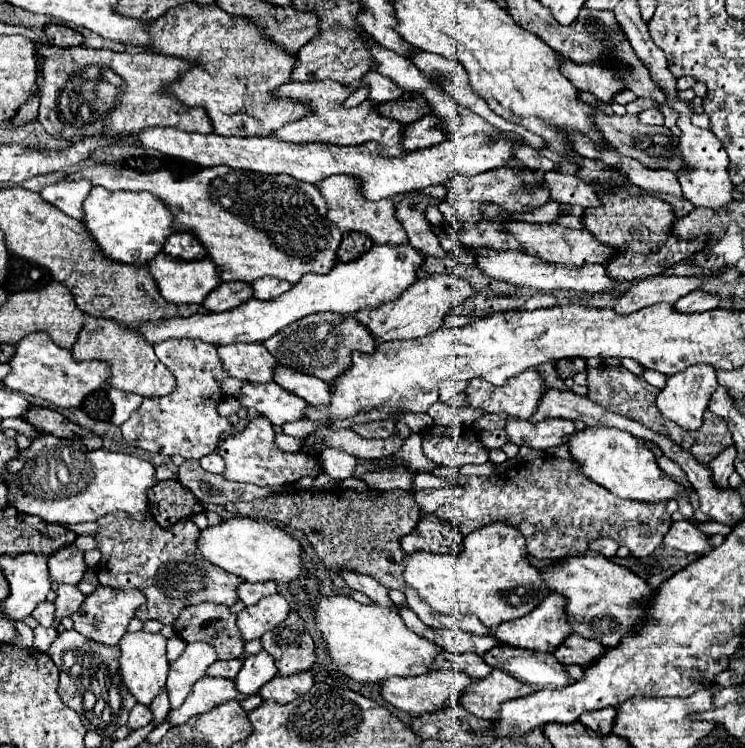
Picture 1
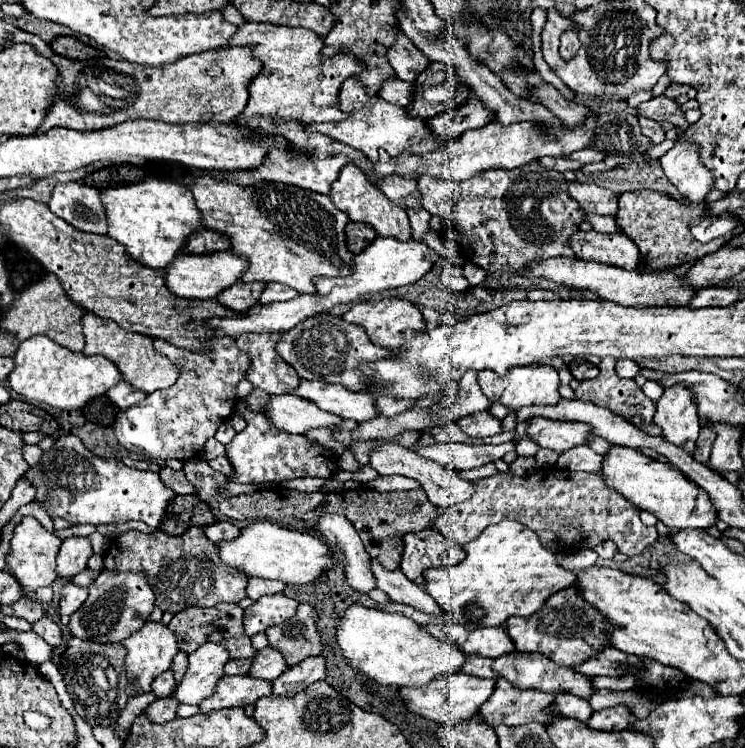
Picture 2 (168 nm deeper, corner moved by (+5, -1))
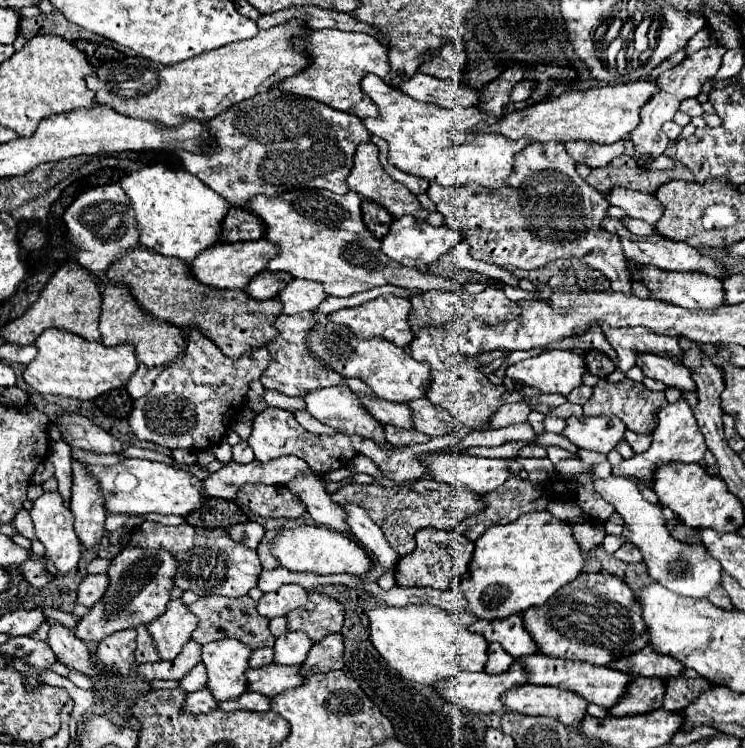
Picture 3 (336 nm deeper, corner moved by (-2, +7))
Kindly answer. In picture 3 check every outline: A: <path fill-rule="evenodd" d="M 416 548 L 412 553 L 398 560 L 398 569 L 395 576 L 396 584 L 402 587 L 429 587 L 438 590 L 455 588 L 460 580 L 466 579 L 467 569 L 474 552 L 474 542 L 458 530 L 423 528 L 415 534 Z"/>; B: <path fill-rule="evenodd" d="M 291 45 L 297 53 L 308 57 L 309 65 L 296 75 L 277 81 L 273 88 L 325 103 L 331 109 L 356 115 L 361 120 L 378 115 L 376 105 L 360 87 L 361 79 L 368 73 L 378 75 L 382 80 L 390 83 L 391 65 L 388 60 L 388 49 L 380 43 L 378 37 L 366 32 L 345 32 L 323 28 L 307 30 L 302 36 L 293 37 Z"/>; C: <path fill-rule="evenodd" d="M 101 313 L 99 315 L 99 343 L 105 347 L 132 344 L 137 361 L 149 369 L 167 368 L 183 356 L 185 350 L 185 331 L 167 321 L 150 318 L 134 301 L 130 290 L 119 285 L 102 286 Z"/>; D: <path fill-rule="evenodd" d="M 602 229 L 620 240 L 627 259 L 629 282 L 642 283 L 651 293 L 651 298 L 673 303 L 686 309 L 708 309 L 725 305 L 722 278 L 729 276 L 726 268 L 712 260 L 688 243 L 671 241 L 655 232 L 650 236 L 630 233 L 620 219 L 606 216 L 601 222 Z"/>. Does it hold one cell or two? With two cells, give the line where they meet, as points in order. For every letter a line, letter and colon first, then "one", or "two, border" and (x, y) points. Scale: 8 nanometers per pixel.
A: one
B: one
C: one
D: two, border (627, 260), (641, 265), (651, 264), (666, 270), (699, 270), (720, 279)

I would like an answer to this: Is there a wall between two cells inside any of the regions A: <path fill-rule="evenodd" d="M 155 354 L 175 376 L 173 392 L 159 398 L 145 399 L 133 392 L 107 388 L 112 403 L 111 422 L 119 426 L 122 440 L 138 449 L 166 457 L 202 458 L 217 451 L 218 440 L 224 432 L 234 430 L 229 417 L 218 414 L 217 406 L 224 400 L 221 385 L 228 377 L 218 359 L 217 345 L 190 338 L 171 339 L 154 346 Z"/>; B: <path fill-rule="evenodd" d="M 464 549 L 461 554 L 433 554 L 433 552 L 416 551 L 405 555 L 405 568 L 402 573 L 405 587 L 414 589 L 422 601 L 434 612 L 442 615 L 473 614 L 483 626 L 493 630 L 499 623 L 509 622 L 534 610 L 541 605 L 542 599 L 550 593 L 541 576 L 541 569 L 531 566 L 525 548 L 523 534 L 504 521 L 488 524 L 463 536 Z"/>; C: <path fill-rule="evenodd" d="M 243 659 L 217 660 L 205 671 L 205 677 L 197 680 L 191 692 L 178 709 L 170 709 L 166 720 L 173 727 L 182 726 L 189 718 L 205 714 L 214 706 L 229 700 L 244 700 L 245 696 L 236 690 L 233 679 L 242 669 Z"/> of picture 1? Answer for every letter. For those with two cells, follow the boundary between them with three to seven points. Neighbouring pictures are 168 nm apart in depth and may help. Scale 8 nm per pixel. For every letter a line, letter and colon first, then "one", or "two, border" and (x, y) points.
A: two, border (144, 398), (133, 412), (120, 426)
B: one
C: two, border (205, 676), (220, 676), (232, 680)

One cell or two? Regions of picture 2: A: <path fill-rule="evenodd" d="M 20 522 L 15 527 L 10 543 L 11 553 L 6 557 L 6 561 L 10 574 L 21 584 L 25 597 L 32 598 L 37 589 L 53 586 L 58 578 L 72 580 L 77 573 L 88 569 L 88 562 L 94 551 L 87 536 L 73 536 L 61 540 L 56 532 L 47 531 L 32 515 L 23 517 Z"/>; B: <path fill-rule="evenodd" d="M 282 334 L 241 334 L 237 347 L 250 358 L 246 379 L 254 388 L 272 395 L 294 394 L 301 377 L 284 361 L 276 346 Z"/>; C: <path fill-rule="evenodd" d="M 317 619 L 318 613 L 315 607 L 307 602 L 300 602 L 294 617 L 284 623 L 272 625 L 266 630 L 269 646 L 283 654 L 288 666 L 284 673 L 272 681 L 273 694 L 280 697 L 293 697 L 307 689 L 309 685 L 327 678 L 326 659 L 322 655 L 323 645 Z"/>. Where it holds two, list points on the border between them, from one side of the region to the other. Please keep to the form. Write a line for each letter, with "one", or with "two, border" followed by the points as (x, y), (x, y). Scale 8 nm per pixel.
A: two, border (62, 540), (55, 558), (55, 570), (59, 577)
B: one
C: two, border (321, 654), (305, 657), (298, 663), (288, 667)

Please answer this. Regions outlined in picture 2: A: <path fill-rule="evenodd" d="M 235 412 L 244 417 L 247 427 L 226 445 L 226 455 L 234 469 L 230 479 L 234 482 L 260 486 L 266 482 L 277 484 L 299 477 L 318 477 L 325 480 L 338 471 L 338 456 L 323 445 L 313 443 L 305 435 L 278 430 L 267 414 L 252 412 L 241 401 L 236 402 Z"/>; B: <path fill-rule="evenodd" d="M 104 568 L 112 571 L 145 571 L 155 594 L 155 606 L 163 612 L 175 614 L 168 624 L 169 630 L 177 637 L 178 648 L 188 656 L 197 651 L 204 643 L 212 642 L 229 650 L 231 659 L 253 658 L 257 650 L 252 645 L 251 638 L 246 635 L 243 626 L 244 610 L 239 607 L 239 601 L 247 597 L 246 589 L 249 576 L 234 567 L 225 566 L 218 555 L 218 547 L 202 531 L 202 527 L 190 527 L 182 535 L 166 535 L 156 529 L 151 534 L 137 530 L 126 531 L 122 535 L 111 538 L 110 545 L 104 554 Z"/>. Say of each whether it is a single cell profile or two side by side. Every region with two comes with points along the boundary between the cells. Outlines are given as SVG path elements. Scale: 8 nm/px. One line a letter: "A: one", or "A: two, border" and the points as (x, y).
A: one
B: two, border (237, 604), (234, 602), (218, 602), (208, 607), (188, 606), (174, 613)

